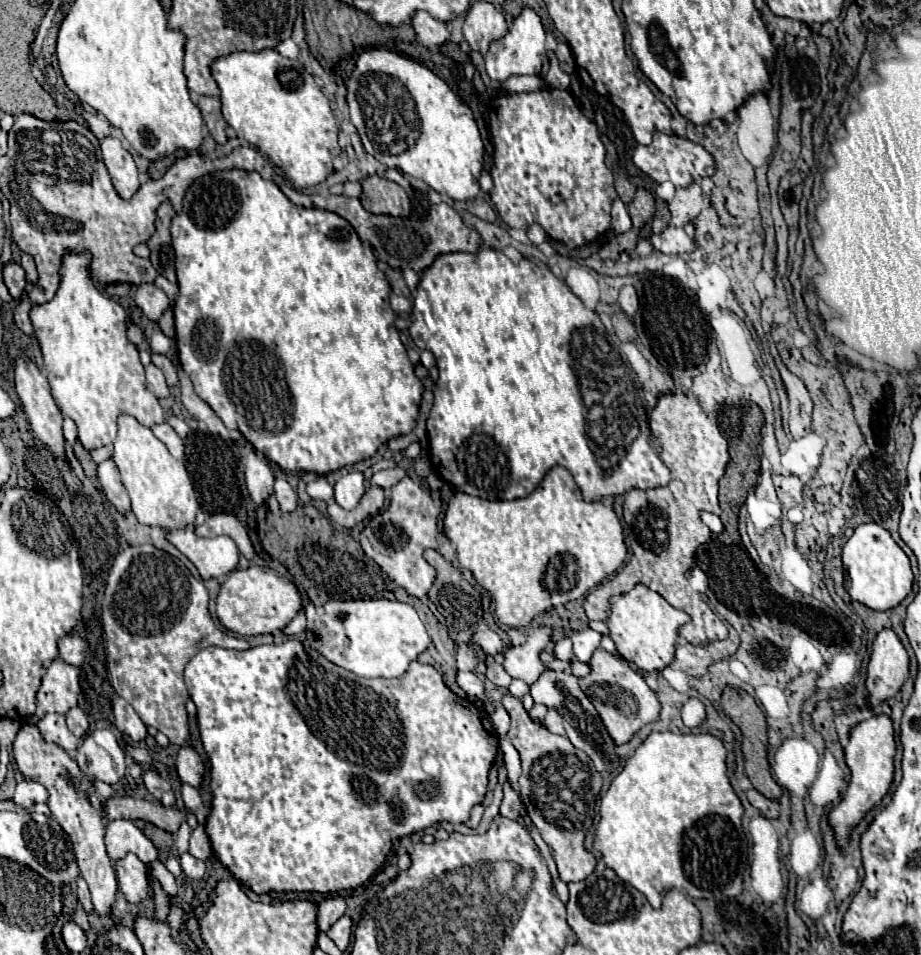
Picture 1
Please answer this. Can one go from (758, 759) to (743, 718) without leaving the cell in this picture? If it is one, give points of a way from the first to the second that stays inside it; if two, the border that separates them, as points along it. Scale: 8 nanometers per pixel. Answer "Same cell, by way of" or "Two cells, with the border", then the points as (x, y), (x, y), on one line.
Same cell, by way of (759, 754)

